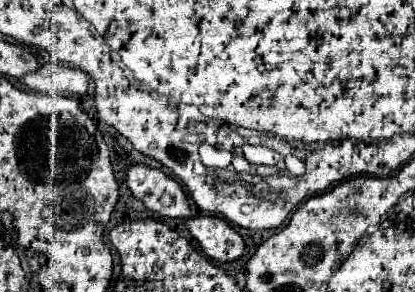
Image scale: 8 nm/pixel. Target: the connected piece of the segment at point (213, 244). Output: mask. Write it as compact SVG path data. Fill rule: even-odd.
M216 216L186 220L190 234L200 242L204 254L216 262L234 262L246 254L244 238Z

